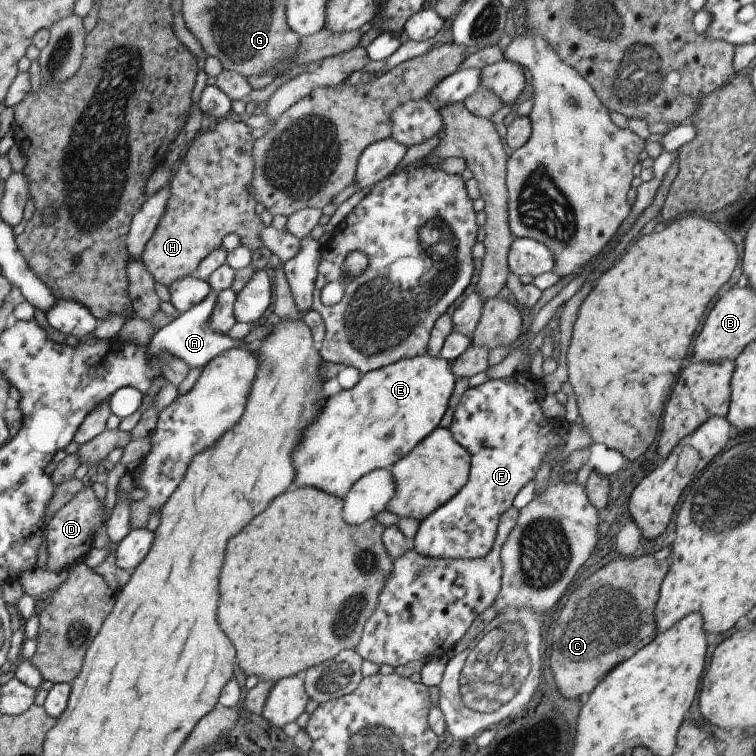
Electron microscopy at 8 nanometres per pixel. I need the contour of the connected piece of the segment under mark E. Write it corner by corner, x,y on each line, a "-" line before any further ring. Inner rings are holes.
428,354
400,359
363,374
353,388
341,390
335,396
327,398
315,422
303,428
303,434
295,444
295,450
291,452
291,464
295,470
291,488
311,486
336,498
342,498
363,474
389,468
399,458
403,458
403,454
411,452
415,444
421,442
431,430
438,428
443,413
448,409
447,401
455,380
448,360

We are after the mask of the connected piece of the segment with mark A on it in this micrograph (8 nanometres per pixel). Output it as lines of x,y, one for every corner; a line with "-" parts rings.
210,289
207,298
203,302
189,308
189,310
180,314
160,330
156,330
147,344
149,358
162,351
169,352
172,357
179,359
190,370
192,368
202,368
209,360
231,348
242,347
253,352
255,350
254,343
246,344
240,340
228,338
223,334
219,334
219,332
215,332
213,328
209,328
209,314
213,310
217,294
215,290

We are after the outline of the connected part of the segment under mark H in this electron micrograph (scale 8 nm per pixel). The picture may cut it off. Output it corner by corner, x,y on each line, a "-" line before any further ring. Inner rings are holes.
221,119
214,121
209,132
195,137
185,147
181,164
177,166
177,172
171,178
165,212
159,218
141,254
141,262
154,282
168,287
171,282
192,275
197,264
209,252
222,248
223,236
228,234
236,234
239,237
239,244
248,248
249,251
262,245
259,233
264,226
260,222
259,214
255,213
256,201
249,191
251,180
253,180
251,148
253,148
255,137
256,133
247,128
245,122

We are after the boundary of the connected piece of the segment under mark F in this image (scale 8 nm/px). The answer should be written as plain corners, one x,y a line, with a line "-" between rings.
525,370
521,372
515,372
513,376
509,376
507,378
498,378
493,380
487,380
484,384
479,384
479,386
471,386
461,394
461,398
457,402
455,408
453,408
452,420
449,425
449,432
452,435
452,438
461,446
466,452
469,454
470,462
469,462
469,474
467,474
467,482
459,488
459,492
453,496
453,498
449,498
445,504
441,504
439,508
435,508
435,510
431,510
431,514
427,514
423,520
419,522
419,527
415,532
413,538
413,550
417,552
417,554
421,554
421,556
429,556
429,558
485,558
487,554
489,554
489,550
491,550
491,544
493,544
493,540
496,534
496,527
499,521
499,518
503,515
505,510
508,510
512,507
513,498
517,496
517,492
519,490
523,490
523,486
529,482
529,480
534,480
535,474
540,467
541,461
549,456
551,458
550,470
559,461
560,455
563,447
565,446
565,442
561,442
561,438
557,438
557,432
559,432
559,422
554,419
547,418
545,414
543,414
541,410
541,401
543,394
543,384
541,380
530,371

